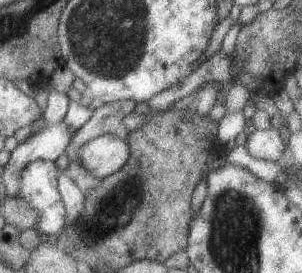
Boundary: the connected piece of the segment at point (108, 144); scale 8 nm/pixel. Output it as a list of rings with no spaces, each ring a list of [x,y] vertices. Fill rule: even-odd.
[[[110,132],[95,137],[79,149],[83,168],[101,180],[117,172],[131,156],[128,140]]]

